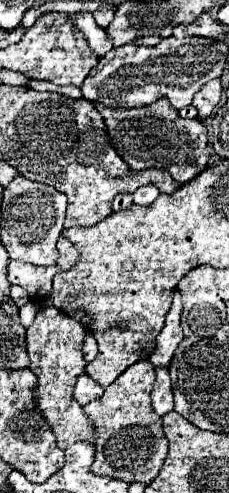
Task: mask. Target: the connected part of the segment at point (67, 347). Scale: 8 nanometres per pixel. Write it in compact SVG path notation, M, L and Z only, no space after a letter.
M55 307L41 309L35 315L33 325L27 329L27 355L31 361L29 369L37 375L35 405L57 437L59 449L67 449L77 441L95 443L95 425L85 415L83 407L73 399L75 381L87 367L81 351L83 335L85 327L77 319L59 313Z

